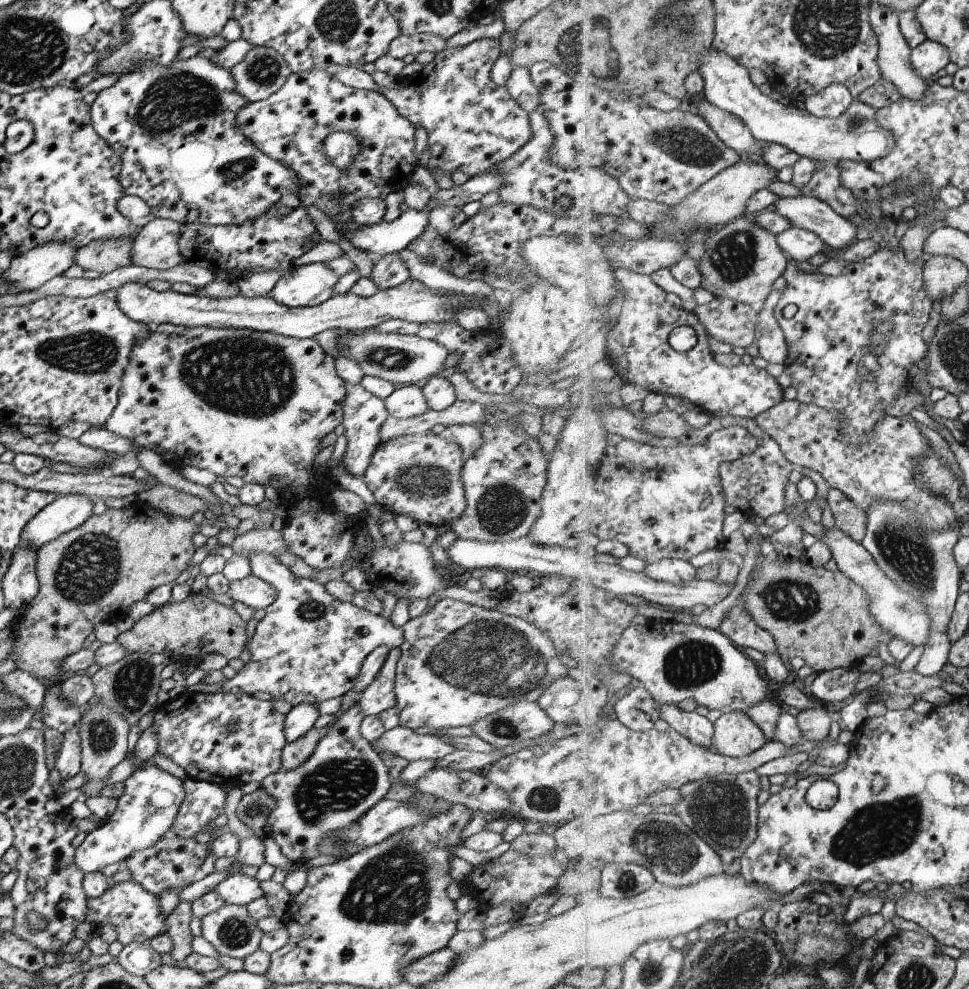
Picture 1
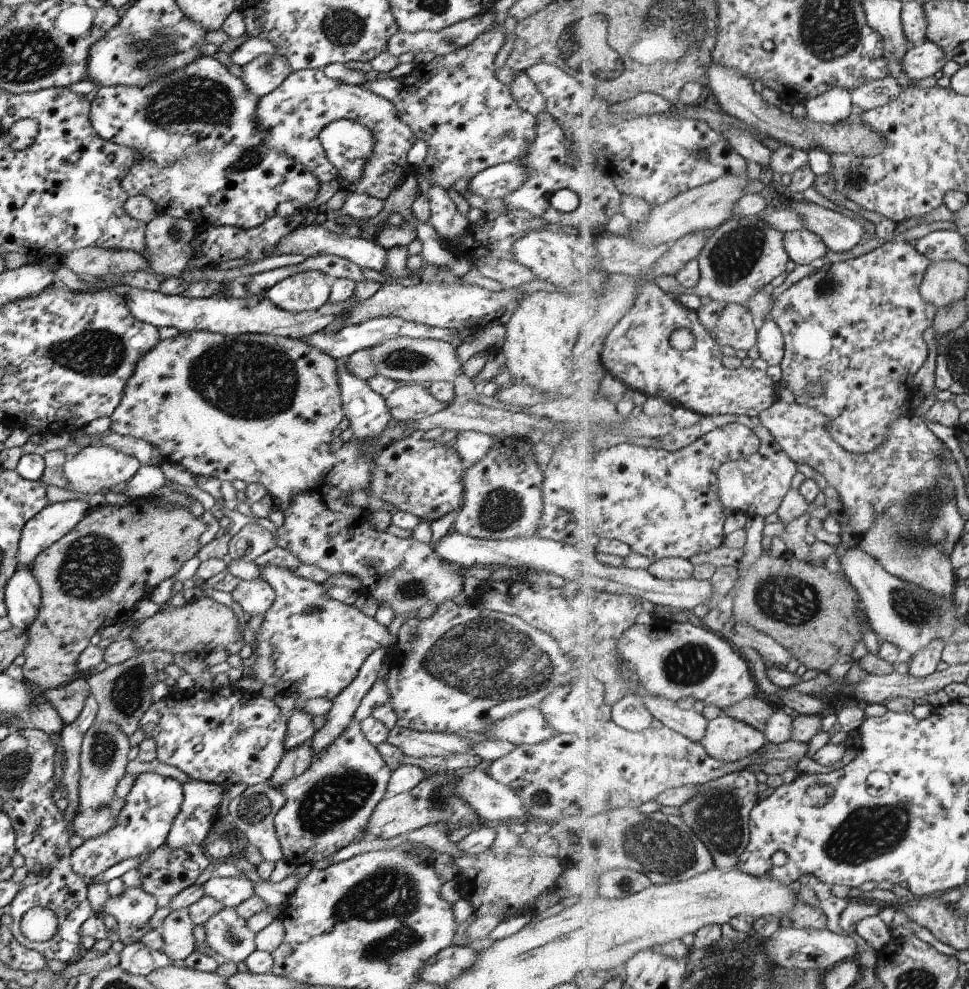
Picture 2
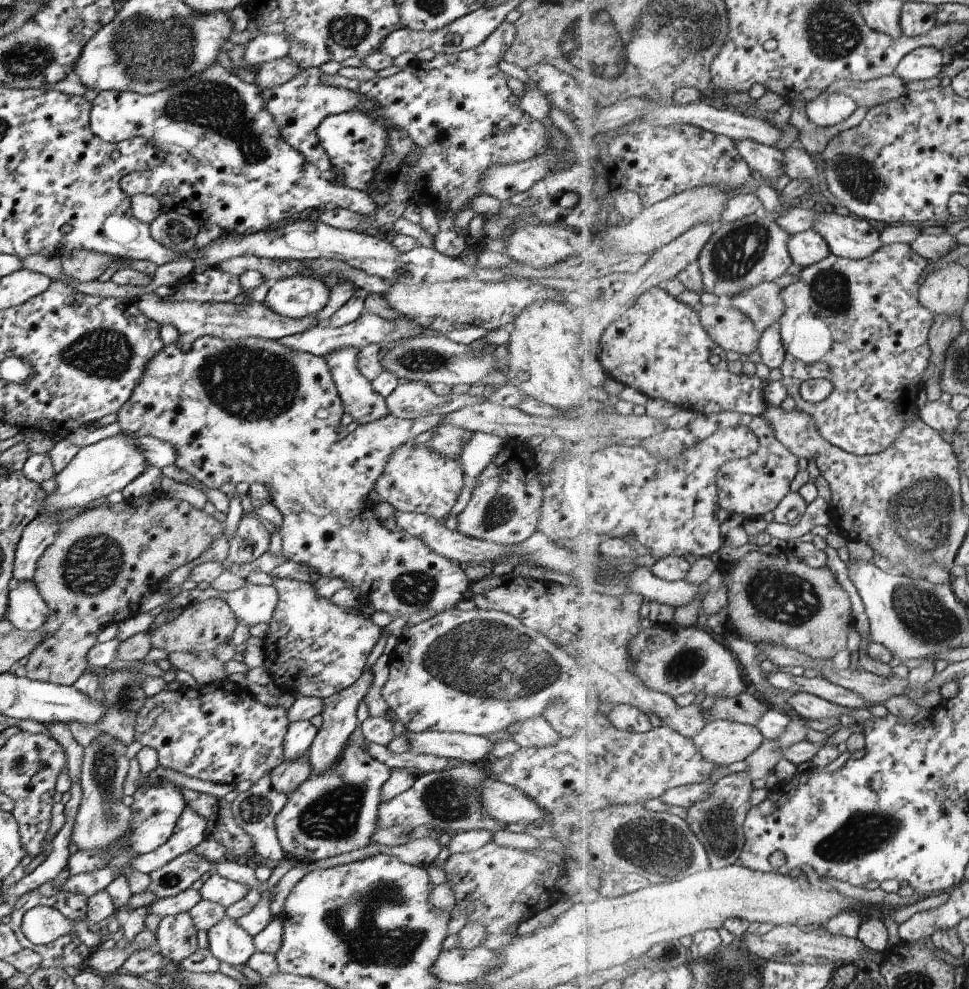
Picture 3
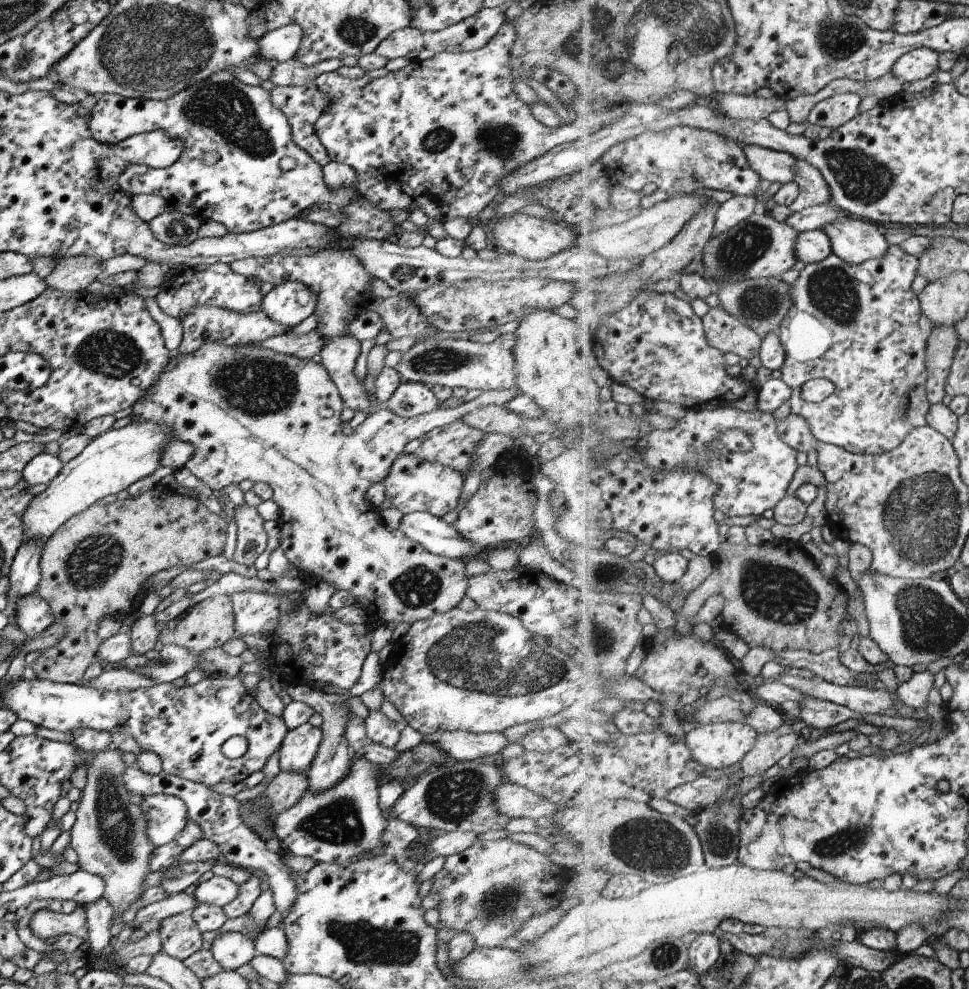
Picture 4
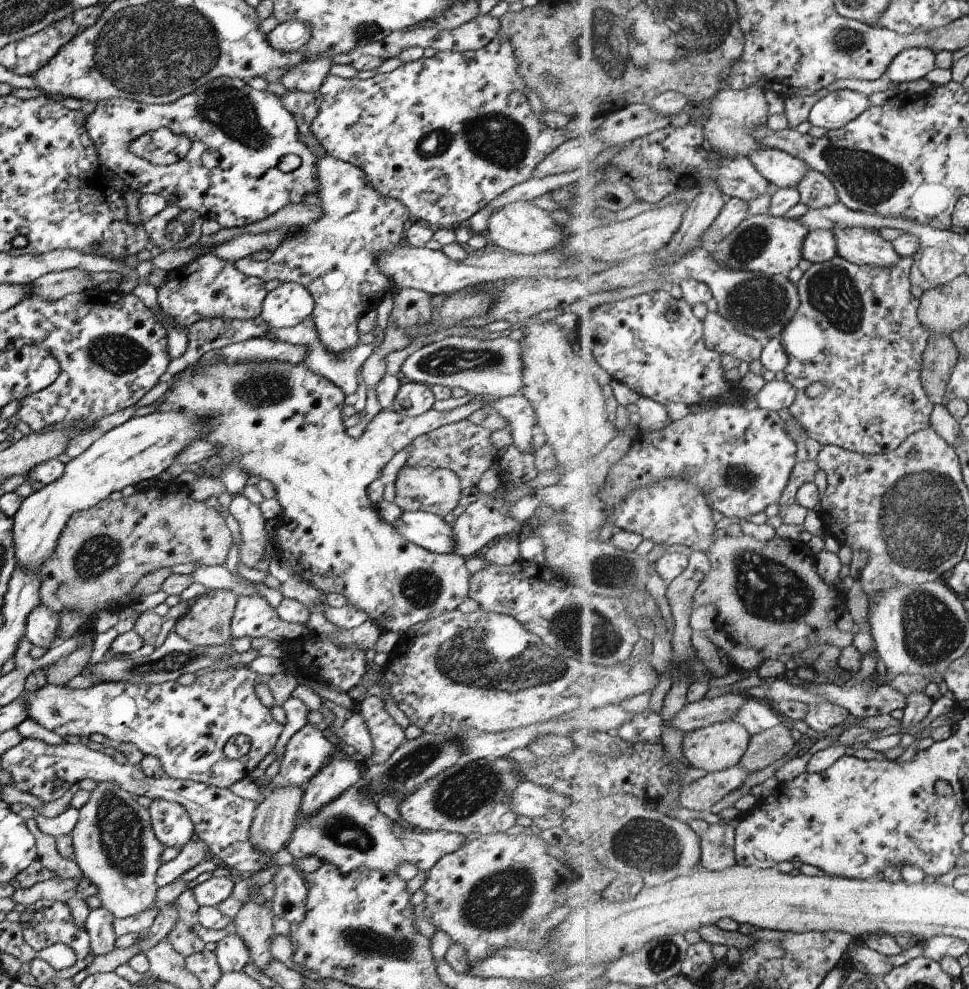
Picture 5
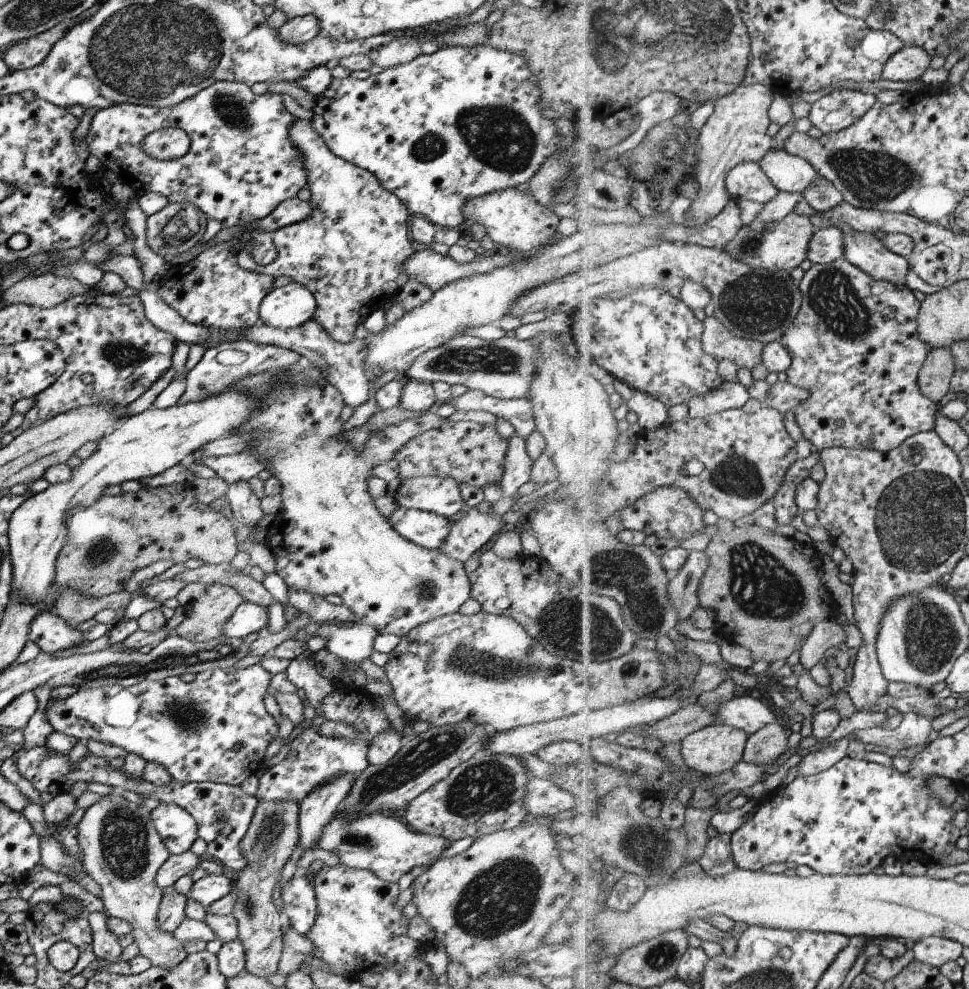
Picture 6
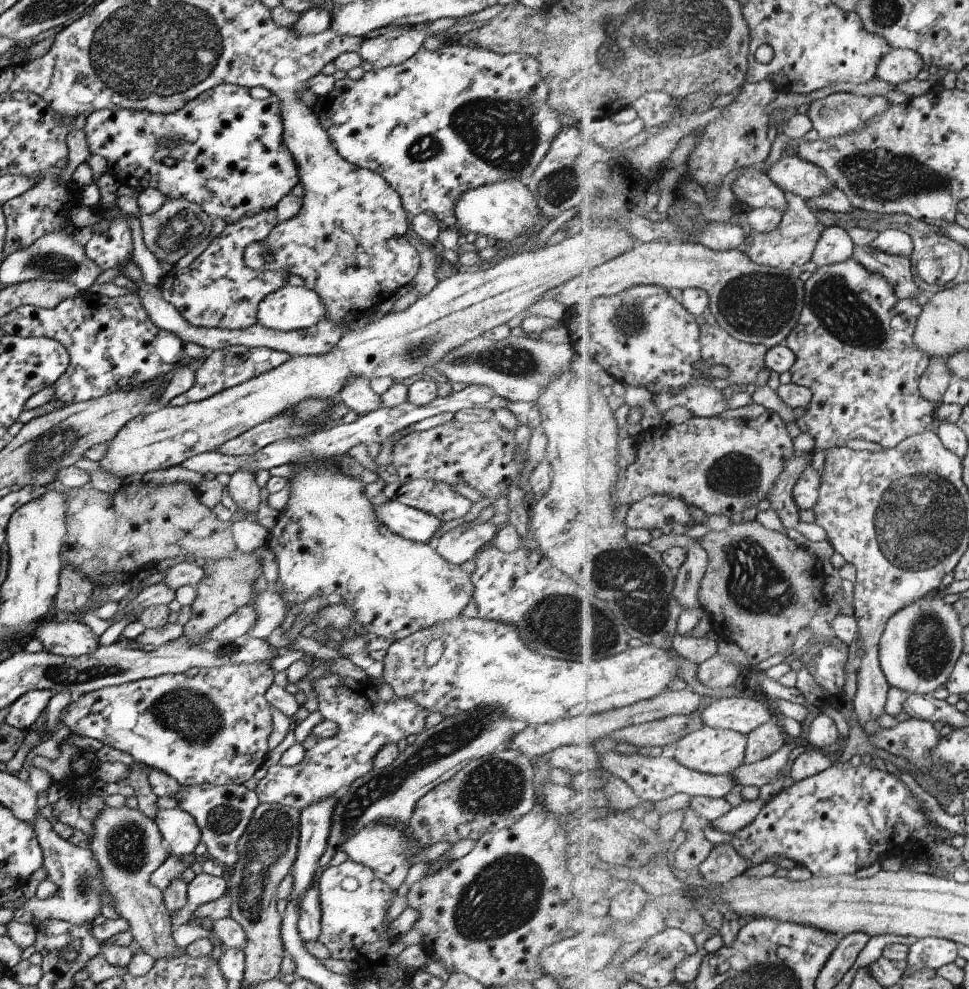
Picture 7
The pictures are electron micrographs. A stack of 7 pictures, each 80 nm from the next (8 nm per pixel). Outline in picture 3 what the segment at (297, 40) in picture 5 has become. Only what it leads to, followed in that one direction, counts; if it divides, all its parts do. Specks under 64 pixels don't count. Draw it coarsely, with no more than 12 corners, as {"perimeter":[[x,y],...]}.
{"perimeter":[[259,33],[245,43],[247,66],[288,54],[286,35]]}

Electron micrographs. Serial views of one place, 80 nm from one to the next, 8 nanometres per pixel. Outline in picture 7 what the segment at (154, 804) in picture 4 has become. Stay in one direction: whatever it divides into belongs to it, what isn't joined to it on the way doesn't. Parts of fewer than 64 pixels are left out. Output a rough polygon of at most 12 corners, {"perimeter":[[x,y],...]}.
{"perimeter":[[178,807],[155,812],[170,855],[192,854],[199,828]]}

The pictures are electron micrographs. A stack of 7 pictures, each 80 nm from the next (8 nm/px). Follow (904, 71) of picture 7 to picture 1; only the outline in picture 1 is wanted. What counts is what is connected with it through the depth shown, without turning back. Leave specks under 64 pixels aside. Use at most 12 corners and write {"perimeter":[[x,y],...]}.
{"perimeter":[[928,39],[912,48],[910,62],[929,79],[951,63],[949,50]]}

